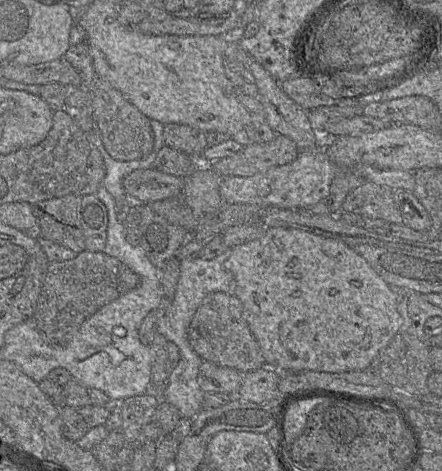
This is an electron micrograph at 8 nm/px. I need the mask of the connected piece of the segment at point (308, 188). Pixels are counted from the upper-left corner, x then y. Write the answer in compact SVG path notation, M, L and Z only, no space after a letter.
M324 149L300 152L291 163L275 166L250 177L222 177L220 193L226 204L253 204L281 209L308 209L330 193L331 183L338 173Z

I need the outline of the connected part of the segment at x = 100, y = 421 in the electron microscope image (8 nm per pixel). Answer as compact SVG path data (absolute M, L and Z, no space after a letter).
M95 405L80 408L59 406L58 409L62 419L63 435L74 442L85 436L92 428L104 425L112 410Z

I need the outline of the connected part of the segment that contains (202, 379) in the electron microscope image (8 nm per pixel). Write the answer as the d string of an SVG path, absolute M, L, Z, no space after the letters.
M203 361L199 368L197 382L205 393L223 393L237 396L242 377L243 374L235 369Z

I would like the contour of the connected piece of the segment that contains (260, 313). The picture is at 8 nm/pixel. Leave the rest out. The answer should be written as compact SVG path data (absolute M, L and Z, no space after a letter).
M269 227L260 238L231 248L224 268L234 276L233 293L243 304L243 316L260 347L265 367L279 372L367 370L404 322L397 309L399 289L387 284L365 258L340 240L295 228Z

